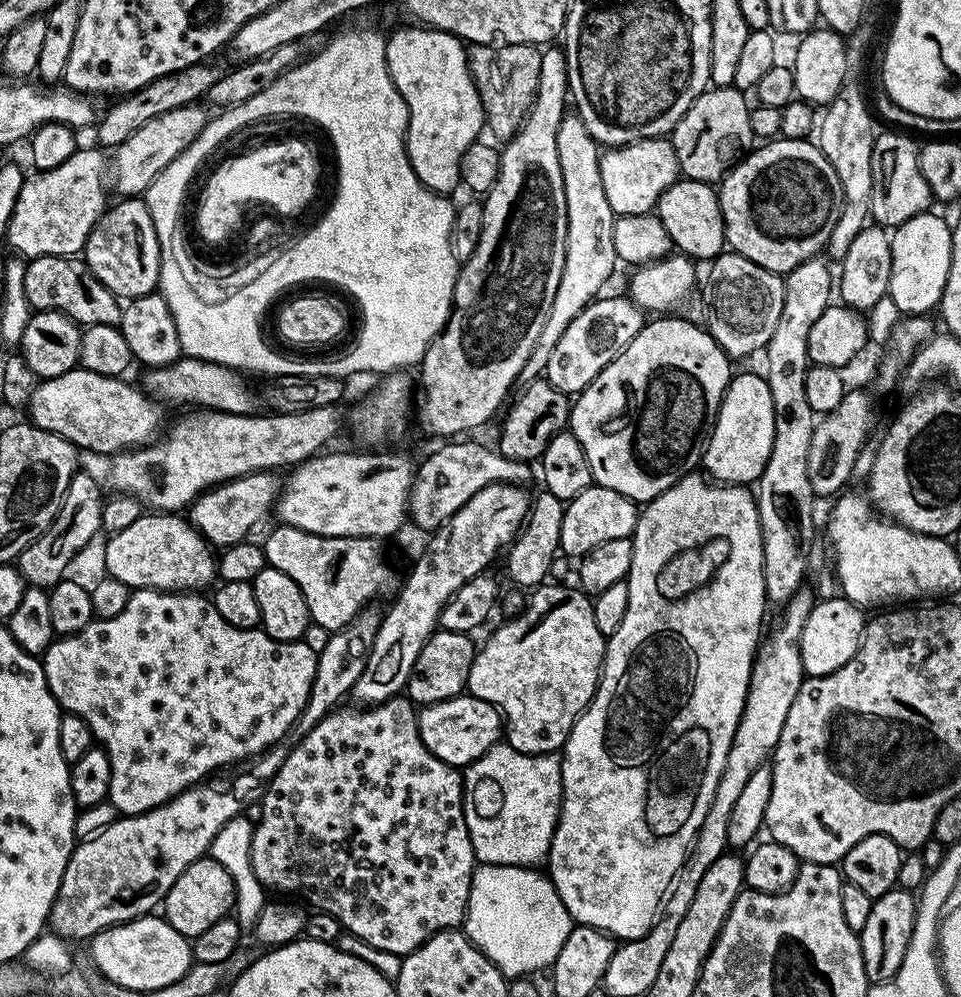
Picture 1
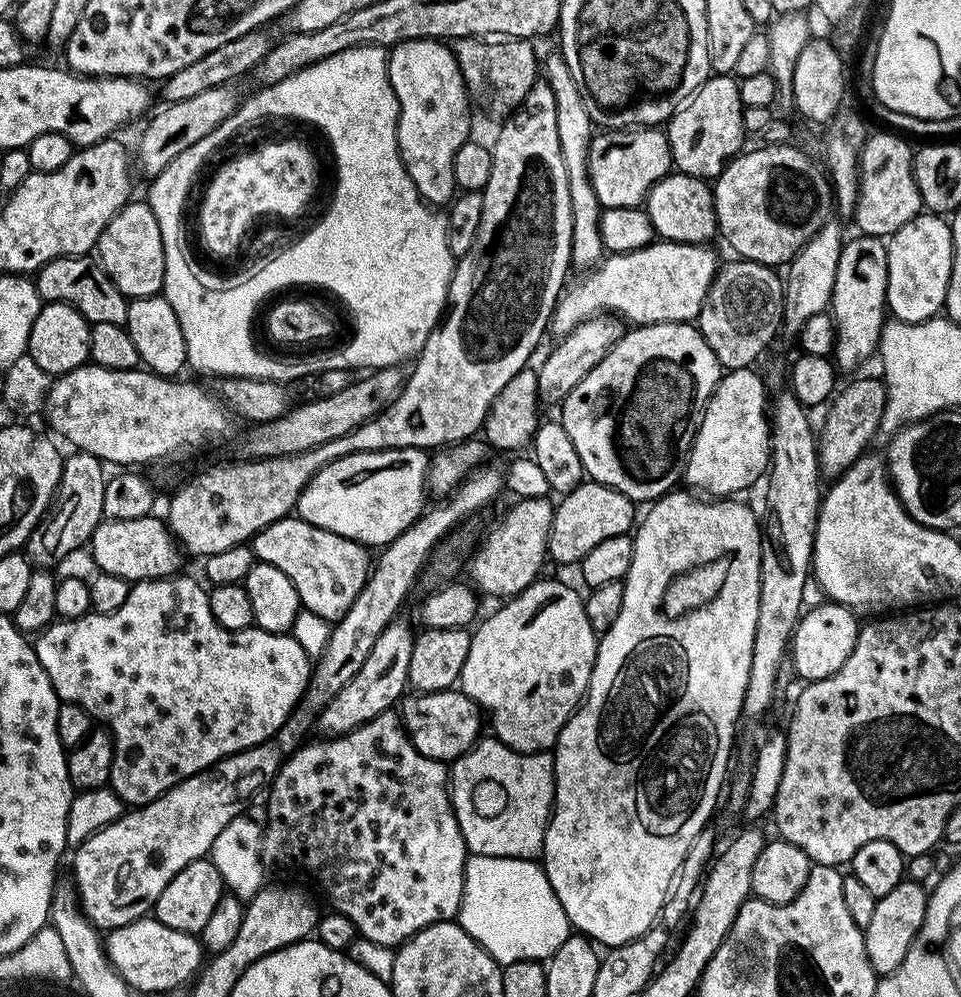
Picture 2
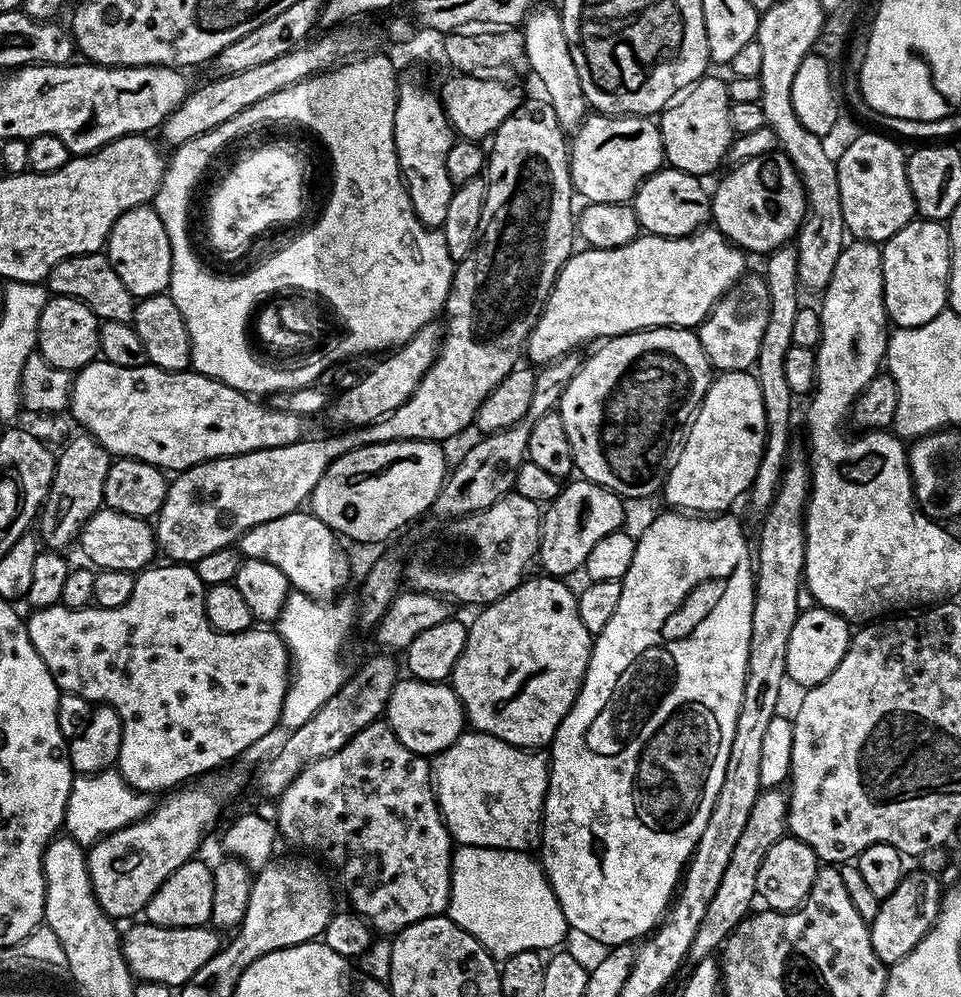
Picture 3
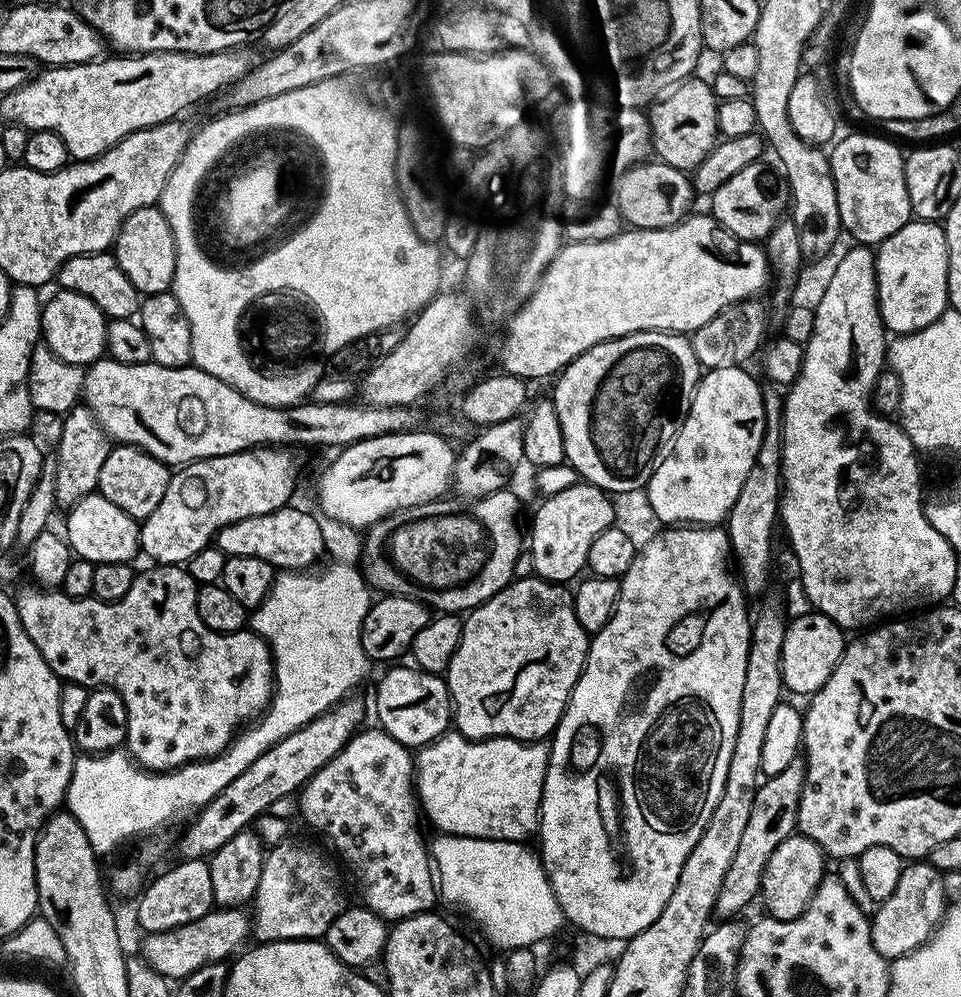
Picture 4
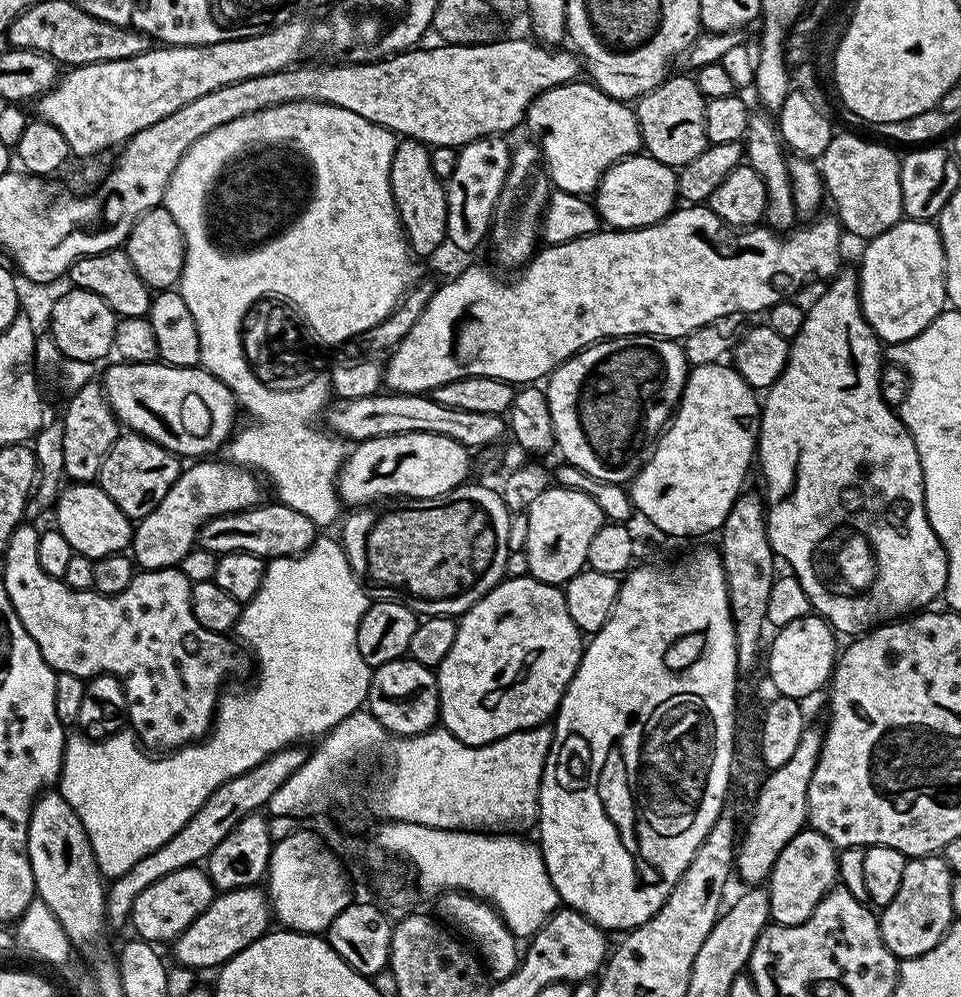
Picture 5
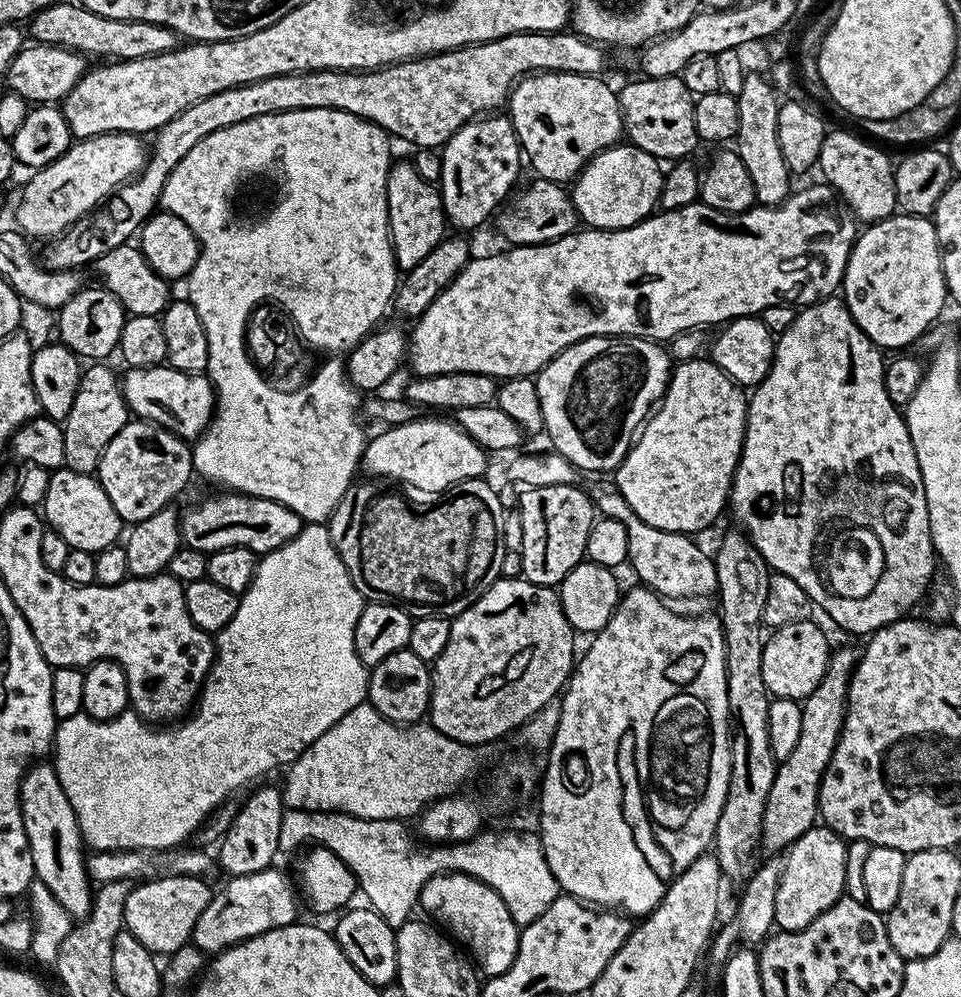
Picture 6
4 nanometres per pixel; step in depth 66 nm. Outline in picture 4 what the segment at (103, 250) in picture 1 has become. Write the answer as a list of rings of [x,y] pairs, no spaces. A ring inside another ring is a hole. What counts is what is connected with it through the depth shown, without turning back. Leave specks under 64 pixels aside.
[[[159,207],[139,208],[122,222],[116,236],[114,255],[122,274],[134,282],[134,286],[144,296],[153,296],[156,292],[166,292],[172,287],[174,266],[176,265],[176,243],[170,230],[170,222],[160,212]]]

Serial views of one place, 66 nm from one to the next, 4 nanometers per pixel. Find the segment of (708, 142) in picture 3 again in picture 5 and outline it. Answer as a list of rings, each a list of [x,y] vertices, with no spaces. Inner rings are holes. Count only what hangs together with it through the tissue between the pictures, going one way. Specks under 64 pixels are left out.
[[[669,75],[657,88],[635,101],[634,111],[643,151],[666,166],[679,170],[698,158],[709,145],[706,138],[706,98],[691,75]]]

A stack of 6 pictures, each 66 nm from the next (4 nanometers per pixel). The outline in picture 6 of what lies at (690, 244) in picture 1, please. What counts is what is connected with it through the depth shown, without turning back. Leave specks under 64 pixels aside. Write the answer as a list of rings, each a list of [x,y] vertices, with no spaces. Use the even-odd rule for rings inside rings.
[[[631,142],[612,145],[594,157],[570,188],[576,215],[588,228],[629,228],[641,224],[657,211],[662,194],[665,169],[656,157],[646,154]]]

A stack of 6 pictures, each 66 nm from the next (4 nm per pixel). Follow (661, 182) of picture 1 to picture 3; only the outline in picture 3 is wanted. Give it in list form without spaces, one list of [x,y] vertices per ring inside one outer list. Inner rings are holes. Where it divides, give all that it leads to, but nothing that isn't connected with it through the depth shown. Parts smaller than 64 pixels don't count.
[[[589,114],[570,140],[572,187],[577,197],[585,196],[583,199],[590,204],[629,203],[640,183],[665,164],[659,123],[646,116]]]

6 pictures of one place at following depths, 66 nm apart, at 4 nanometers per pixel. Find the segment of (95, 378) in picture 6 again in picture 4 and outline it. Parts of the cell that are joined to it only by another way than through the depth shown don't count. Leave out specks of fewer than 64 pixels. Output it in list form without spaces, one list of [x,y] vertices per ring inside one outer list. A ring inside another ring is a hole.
[[[75,406],[63,417],[60,441],[56,444],[56,502],[61,509],[69,510],[82,498],[93,495],[98,489],[98,474],[110,451],[110,441],[98,418],[86,406]]]

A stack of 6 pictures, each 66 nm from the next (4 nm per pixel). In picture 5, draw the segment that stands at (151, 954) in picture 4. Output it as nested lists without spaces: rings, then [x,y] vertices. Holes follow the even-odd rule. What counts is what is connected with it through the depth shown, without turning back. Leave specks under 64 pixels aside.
[[[253,886],[221,892],[213,895],[208,909],[198,914],[198,918],[190,922],[188,929],[171,941],[170,948],[176,955],[177,962],[188,968],[215,969],[234,958],[234,954],[250,946],[258,938],[262,938],[269,931],[273,920],[272,909],[263,887]]]

